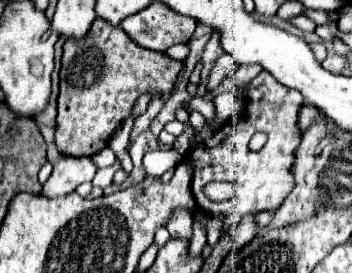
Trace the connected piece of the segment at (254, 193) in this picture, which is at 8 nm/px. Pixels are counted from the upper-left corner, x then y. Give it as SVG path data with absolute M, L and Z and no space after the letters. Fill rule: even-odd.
M261 71L259 77L251 83L251 93L247 93L247 117L241 117L233 123L233 131L225 137L227 149L231 151L233 165L237 165L235 171L235 197L225 203L211 203L205 195L199 195L195 191L195 179L191 181L191 191L197 203L203 203L203 209L211 215L225 215L231 213L237 215L257 215L261 211L277 209L283 199L289 195L289 189L293 187L291 167L293 167L293 153L301 141L299 129L297 129L297 111L303 105L303 97L297 89L289 89L273 79L269 71ZM257 133L267 133L267 143L259 151L249 149L249 139Z

